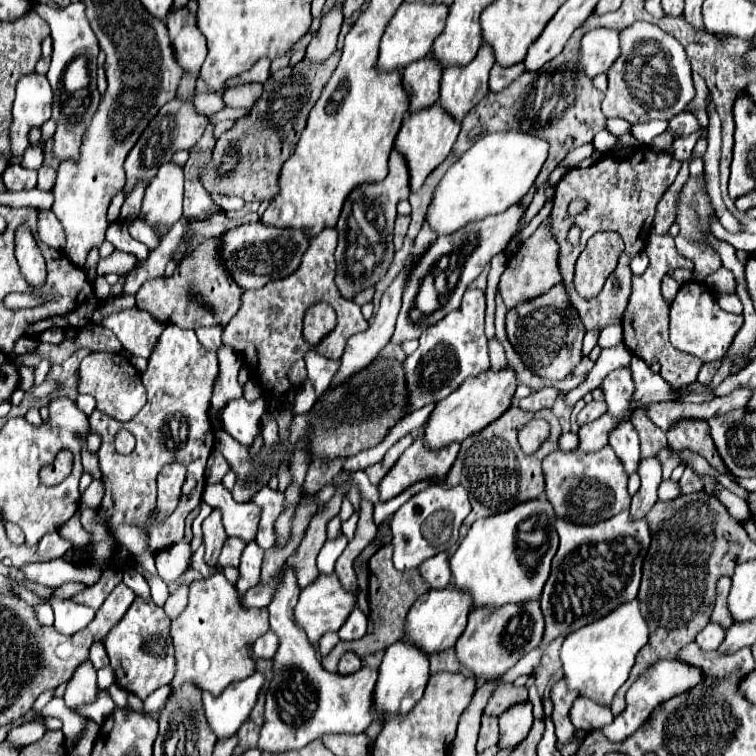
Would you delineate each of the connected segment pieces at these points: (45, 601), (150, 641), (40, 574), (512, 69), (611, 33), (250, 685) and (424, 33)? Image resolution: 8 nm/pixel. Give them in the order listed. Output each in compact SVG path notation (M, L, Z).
M41 598L41 602L33 604L31 608L33 608L33 612L35 612L35 616L41 624L45 624L45 626L53 624L53 610L51 610L51 604L49 604L49 598Z
M139 596L129 606L127 614L111 628L111 634L107 634L105 650L111 658L117 684L141 700L145 700L155 688L169 684L173 678L175 658L169 636L169 618L165 616L163 608L155 606L153 602L145 602Z
M55 558L49 562L27 562L21 566L25 578L39 582L43 586L57 586L67 580L81 580L85 584L95 584L99 580L99 570L71 566L63 558Z
M523 62L515 64L515 66L507 66L507 68L495 64L495 66L491 68L491 76L489 76L489 90L491 90L491 92L499 92L499 90L507 88L507 86L509 86L515 78L519 78L519 74L523 74L523 72L525 72Z
M609 28L589 30L581 38L579 46L579 64L583 72L593 78L601 72L607 72L609 66L619 56L619 32Z
M255 672L245 680L229 684L221 696L213 696L205 690L201 692L207 724L211 726L217 738L233 736L239 730L239 726L247 720L255 704L257 692L263 686L263 680L263 674Z
M403 2L391 22L387 24L387 30L381 38L379 46L379 60L377 70L379 72L395 72L405 66L409 66L415 60L421 60L427 56L431 44L435 42L437 34L443 30L447 18L447 6L441 4L407 4Z

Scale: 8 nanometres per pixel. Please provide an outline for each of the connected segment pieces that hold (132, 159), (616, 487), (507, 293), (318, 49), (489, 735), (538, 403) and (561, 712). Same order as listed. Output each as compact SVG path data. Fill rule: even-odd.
M171 100L167 102L161 110L159 110L159 122L151 122L145 130L145 134L139 138L139 142L131 148L131 154L127 154L125 160L125 172L127 172L127 184L123 188L125 196L131 194L131 190L139 184L139 182L149 182L159 166L163 166L165 162L171 160L171 156L177 150L189 150L203 134L203 128L207 124L207 118L197 114L195 108L187 102L179 102L179 100Z
M611 446L593 454L585 452L551 452L543 460L545 494L553 504L557 518L565 518L573 524L597 524L613 518L615 514L629 510L631 494L627 490L627 474L623 462L617 458Z
M545 220L535 230L535 234L529 236L521 244L521 248L515 254L509 254L509 258L507 258L507 268L501 274L501 282L499 282L499 290L501 290L505 306L513 308L519 302L531 300L531 298L547 292L551 286L559 284L561 276L559 276L559 270L557 270L557 256L559 256L559 244L549 234L549 226L547 226L547 220Z
M337 4L329 14L323 16L321 28L315 34L315 38L309 42L305 58L313 60L313 62L325 62L337 46L337 36L343 24L343 14L341 14L341 4Z
M481 716L481 730L479 730L479 740L477 740L477 754L481 754L485 748L493 746L499 742L499 726L497 726L497 716Z
M543 388L543 390L533 392L527 398L523 398L519 402L519 408L531 410L531 412L537 412L537 410L543 410L543 408L553 408L553 402L559 396L561 396L561 392L557 388Z
M561 680L557 686L553 686L551 688L551 700L555 706L553 718L563 718L563 722L569 720L569 710L571 710L571 704L575 698L577 698L577 692L569 690L565 680Z

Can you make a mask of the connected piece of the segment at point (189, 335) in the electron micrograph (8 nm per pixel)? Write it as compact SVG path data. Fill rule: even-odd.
M167 324L147 362L149 362L147 370L143 372L143 384L147 388L147 406L133 420L115 422L115 418L107 418L101 410L93 410L93 414L89 416L91 430L101 434L101 446L97 450L97 458L99 458L101 480L105 484L105 496L101 506L97 508L97 518L103 520L109 538L113 538L111 556L105 558L103 562L95 558L93 534L85 526L81 526L81 510L77 510L59 528L59 536L71 542L71 552L75 550L77 554L83 554L81 562L87 566L95 566L101 572L109 570L111 566L119 568L119 560L117 560L119 544L115 542L115 528L121 524L143 528L149 536L149 550L153 554L181 542L183 522L187 514L201 502L201 494L205 488L205 462L213 448L213 430L209 424L207 410L213 392L213 382L217 376L217 356L215 352L207 352L199 344L195 330L185 330L175 324ZM119 428L133 432L133 436L137 438L135 450L127 456L117 454L113 448L113 434ZM173 462L179 462L187 468L187 478L181 488L179 506L165 520L165 524L153 526L149 522L149 512L155 508L155 498L157 498L155 480L161 468Z

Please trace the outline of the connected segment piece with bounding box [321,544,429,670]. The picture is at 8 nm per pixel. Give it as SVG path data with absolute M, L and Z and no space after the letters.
M391 544L387 546L381 546L369 560L369 588L367 588L367 594L369 594L369 600L373 602L373 610L371 612L371 620L373 620L373 632L371 634L365 634L361 636L359 640L349 640L349 642L339 642L329 656L321 658L323 660L323 668L327 670L337 670L337 662L341 658L343 652L347 650L355 650L361 658L365 654L371 654L371 652L377 652L377 650L383 650L383 648L389 648L391 644L395 644L401 636L403 636L403 624L405 624L405 614L407 610L411 608L411 604L429 590L429 584L423 582L423 578L419 576L419 572L413 568L413 570L407 570L407 572L401 572L401 570L395 570L393 562L391 562Z

